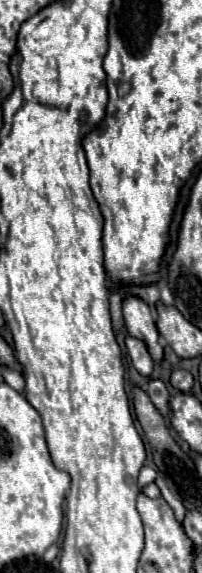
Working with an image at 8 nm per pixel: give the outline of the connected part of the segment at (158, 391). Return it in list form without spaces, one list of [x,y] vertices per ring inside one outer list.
[[[150,379],[148,395],[150,395],[152,403],[160,409],[160,413],[168,415],[168,389],[160,379]]]

